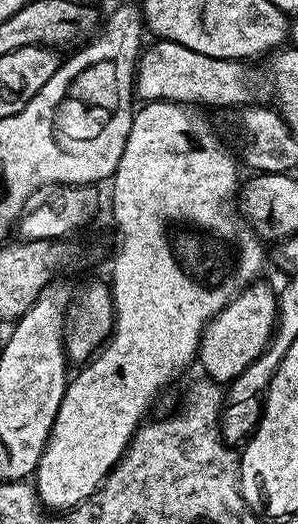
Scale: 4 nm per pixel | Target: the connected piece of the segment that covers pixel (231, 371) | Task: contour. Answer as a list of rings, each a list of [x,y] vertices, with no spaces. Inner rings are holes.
[[[264,282],[249,284],[244,291],[239,292],[227,306],[216,313],[208,321],[208,327],[204,329],[198,349],[198,364],[205,368],[207,379],[217,382],[231,382],[237,376],[244,373],[244,368],[250,366],[268,348],[268,343],[272,341],[273,331],[278,323],[278,296],[275,291],[264,285]]]

